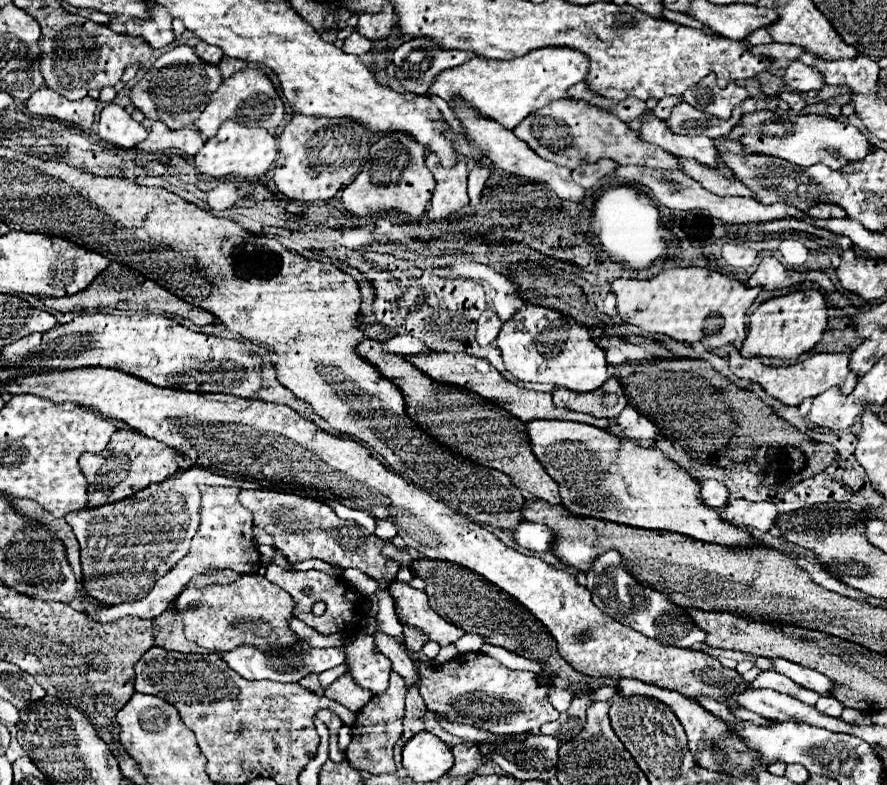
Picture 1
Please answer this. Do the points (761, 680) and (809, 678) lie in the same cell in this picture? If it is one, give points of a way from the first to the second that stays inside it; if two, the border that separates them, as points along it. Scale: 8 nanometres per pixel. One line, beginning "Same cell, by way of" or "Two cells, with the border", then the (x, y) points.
Two cells, with the border (774, 670), (782, 675), (786, 675), (794, 683), (821, 696)

